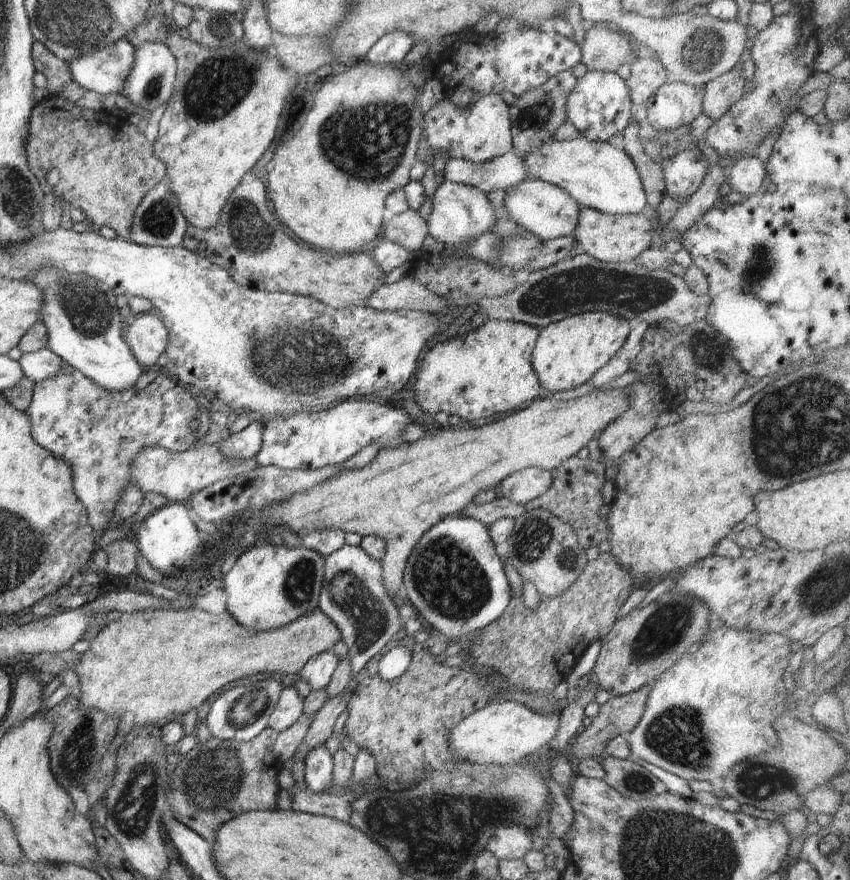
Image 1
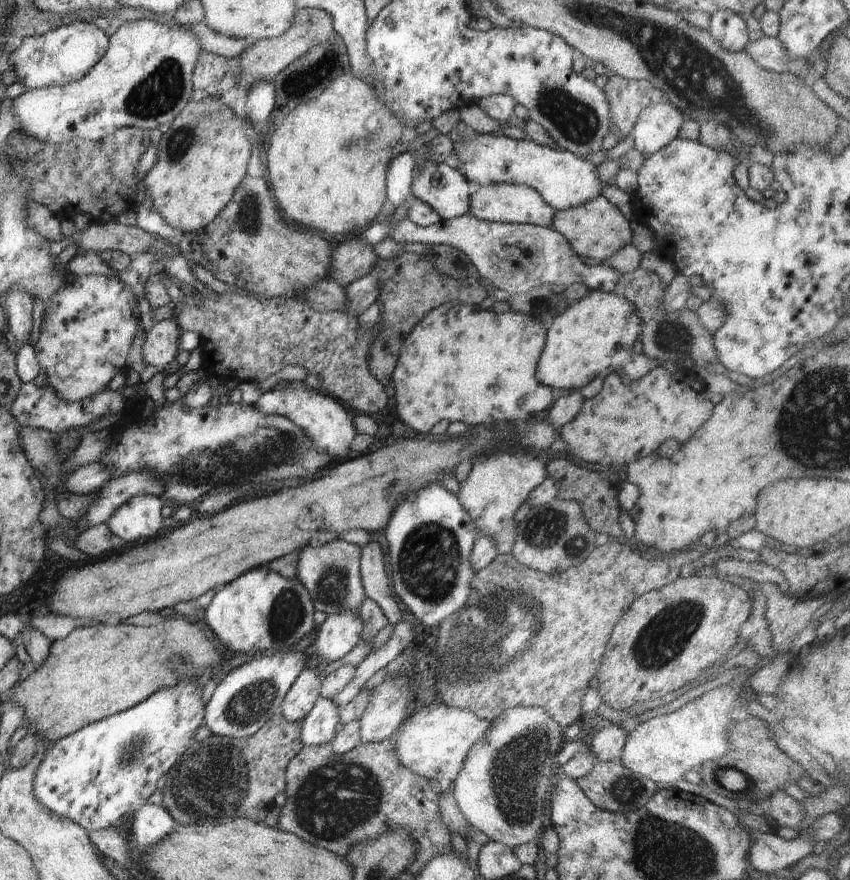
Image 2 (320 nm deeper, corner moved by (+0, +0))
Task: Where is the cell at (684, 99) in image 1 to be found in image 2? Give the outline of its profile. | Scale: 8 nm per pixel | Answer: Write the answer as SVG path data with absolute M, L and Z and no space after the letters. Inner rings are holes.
M667 101L645 108L630 134L634 148L646 158L652 156L677 138L685 119L683 114Z

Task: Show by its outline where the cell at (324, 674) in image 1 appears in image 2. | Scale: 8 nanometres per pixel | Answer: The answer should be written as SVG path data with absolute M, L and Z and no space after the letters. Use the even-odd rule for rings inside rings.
M352 609L329 614L320 631L312 637L316 652L326 661L326 665L340 660L354 647L358 646L363 631L363 620Z

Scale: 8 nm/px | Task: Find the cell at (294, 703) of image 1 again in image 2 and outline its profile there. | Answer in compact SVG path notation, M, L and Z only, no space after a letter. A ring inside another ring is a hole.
M304 668L286 693L280 714L290 722L303 720L318 700L320 689L321 677L311 669Z

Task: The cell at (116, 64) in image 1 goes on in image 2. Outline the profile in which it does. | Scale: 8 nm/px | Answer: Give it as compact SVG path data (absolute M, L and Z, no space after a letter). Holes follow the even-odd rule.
M69 21L45 35L24 37L20 47L7 56L10 68L14 70L17 82L24 84L26 91L65 85L77 81L106 54L110 37L103 30L86 21Z

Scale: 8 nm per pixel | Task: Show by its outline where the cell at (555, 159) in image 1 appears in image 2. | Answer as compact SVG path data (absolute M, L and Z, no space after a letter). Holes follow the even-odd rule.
M476 133L453 146L458 156L458 170L473 186L489 184L526 185L532 187L555 210L580 206L601 194L597 168L586 158L555 146L539 145L531 140L516 140L504 134Z

